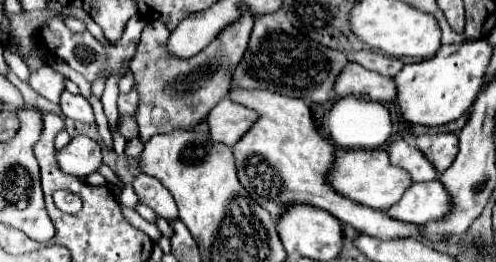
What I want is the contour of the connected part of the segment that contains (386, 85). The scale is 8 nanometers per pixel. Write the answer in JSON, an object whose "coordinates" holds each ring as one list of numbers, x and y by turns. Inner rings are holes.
{"coordinates":[[348,62,342,74,338,74,334,92,338,96,356,96,376,102,392,102,396,98,394,94,396,88,392,78,364,70,362,66,356,66,356,62]]}

